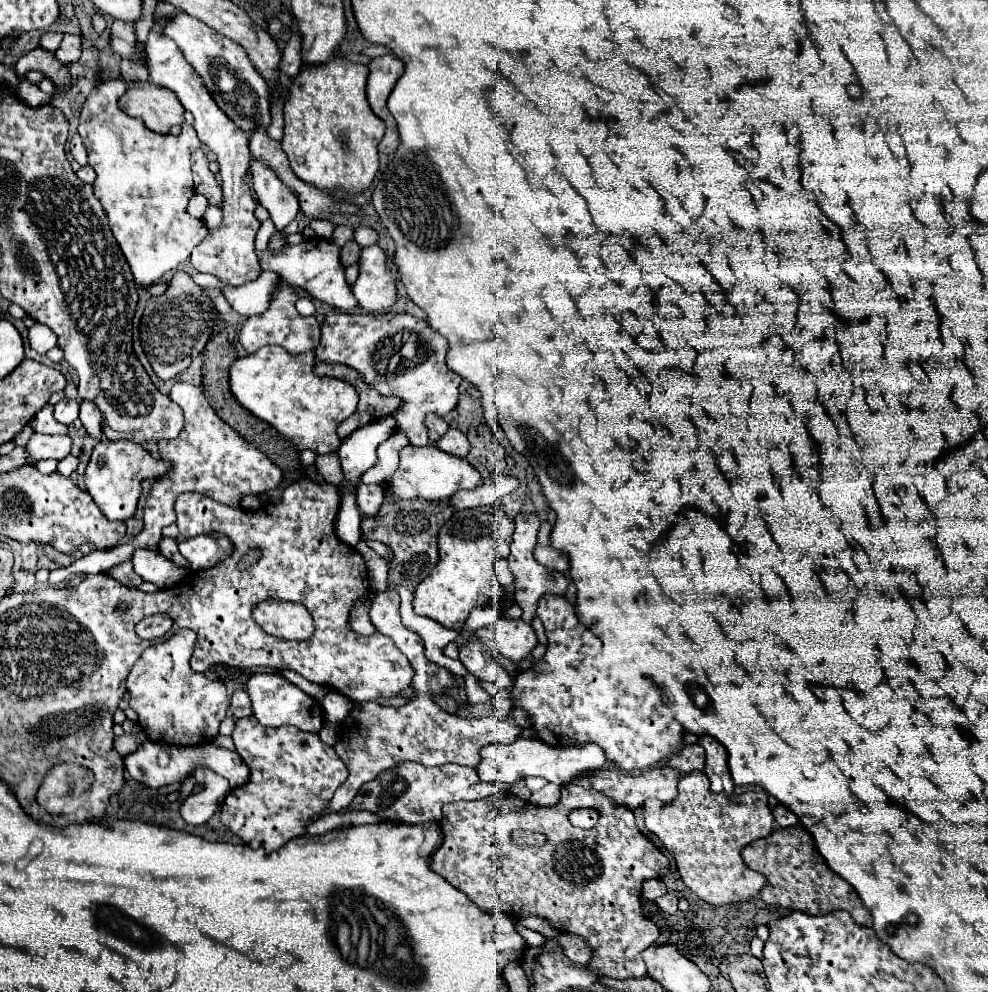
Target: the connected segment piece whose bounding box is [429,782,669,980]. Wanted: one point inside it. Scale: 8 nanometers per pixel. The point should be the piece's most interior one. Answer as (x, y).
(587, 882)

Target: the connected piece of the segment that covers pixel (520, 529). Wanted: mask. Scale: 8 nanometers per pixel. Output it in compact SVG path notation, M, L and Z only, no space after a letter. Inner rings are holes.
M519 512L515 518L515 532L513 532L513 542L511 542L511 554L507 556L507 562L509 562L509 570L513 572L515 576L515 602L521 606L523 610L523 620L525 622L531 622L535 618L535 610L537 610L537 604L541 600L543 594L555 594L555 596L563 596L565 590L567 590L567 580L561 572L555 572L555 570L549 570L545 566L541 566L535 558L533 558L533 548L537 544L537 532L539 532L539 518L537 514L529 514L529 512Z

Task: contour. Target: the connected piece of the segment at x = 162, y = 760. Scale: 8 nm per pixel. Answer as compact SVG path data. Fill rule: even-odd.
M147 740L133 754L125 756L125 768L133 780L137 780L149 788L161 788L161 786L167 786L173 782L183 782L197 768L209 768L209 770L221 774L223 778L229 780L231 788L243 786L249 778L249 770L247 770L247 764L243 762L243 758L239 758L239 754L233 750L215 746L213 742L201 744L201 746L179 748L179 746L169 746L169 744L159 744L159 742Z

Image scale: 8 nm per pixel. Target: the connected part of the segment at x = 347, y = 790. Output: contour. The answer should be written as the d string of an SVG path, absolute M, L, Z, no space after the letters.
M389 588L387 592L373 596L369 616L371 616L375 630L389 636L395 642L395 646L409 658L409 662L415 670L415 676L413 676L415 698L411 698L407 704L403 704L399 708L379 706L379 704L371 704L371 702L361 702L361 704L355 702L355 706L351 710L351 726L353 728L349 732L349 718L347 718L347 722L343 722L343 726L341 726L339 742L335 744L337 754L349 768L349 778L339 786L335 796L327 802L327 810L331 810L331 812L339 812L339 810L347 808L365 782L377 778L385 768L393 768L395 764L399 764L403 760L415 760L415 762L421 762L423 766L427 766L427 762L431 762L431 766L443 766L443 764L455 762L461 766L476 768L479 763L479 750L489 744L483 738L479 738L479 734L495 732L495 736L499 736L497 732L503 732L501 724L493 724L495 718L463 720L455 714L445 712L443 708L439 708L433 702L435 692L443 692L449 686L457 684L455 676L447 668L443 668L435 662L429 662L425 658L425 648L423 648L421 638L417 634L409 632L401 622L399 594L395 594L395 590Z

